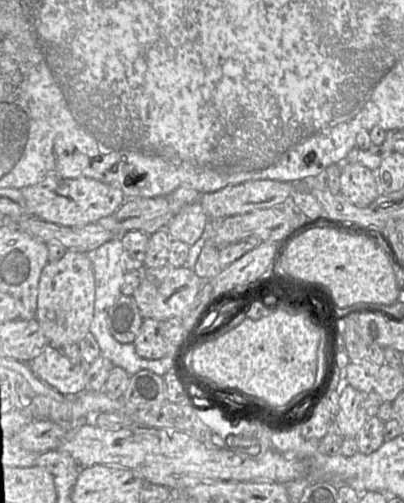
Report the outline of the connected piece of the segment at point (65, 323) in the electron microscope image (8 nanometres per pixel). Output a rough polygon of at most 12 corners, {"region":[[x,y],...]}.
{"region":[[88,253],[49,261],[36,319],[62,350],[90,332],[95,275]]}

